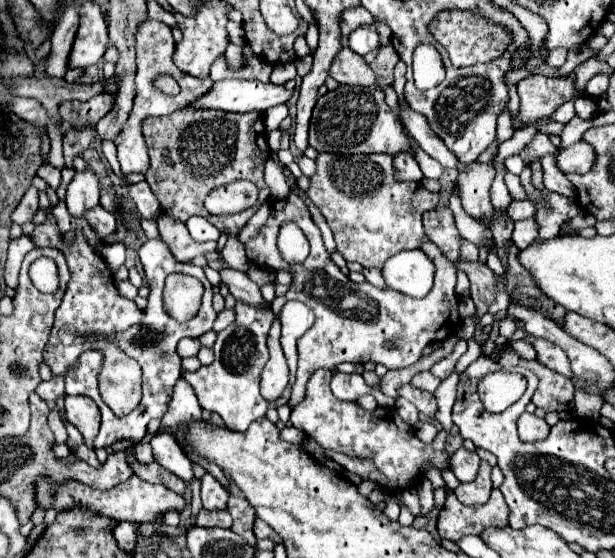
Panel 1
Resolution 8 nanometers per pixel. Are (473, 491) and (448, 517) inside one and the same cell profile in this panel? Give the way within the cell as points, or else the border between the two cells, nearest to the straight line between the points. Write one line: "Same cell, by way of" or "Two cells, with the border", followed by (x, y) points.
Two cells, with the border (454, 492), (455, 496), (457, 496), (457, 498), (464, 505), (474, 506), (486, 504), (489, 501), (492, 489), (494, 488)

